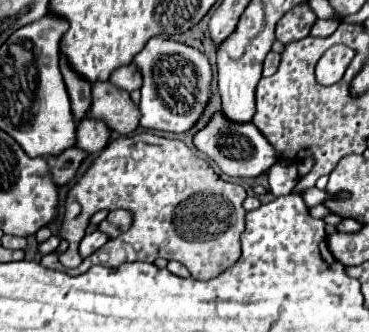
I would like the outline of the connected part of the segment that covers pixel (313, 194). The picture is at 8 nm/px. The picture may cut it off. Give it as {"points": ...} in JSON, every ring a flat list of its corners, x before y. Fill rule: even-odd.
{"points":[[309,187,309,189,305,189,305,193,301,193,301,195,303,195,307,207,319,205,319,203,323,203,323,199,327,199,327,195,325,195,323,191,319,191,317,187]]}

